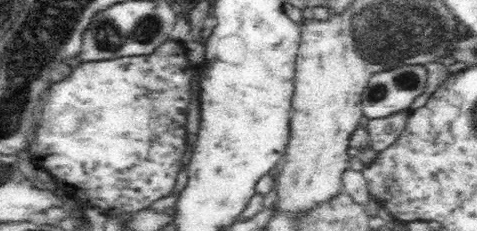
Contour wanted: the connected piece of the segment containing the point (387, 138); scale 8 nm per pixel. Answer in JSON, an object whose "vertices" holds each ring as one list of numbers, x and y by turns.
{"vertices":[[400,111,386,118,369,119,366,127,368,146,375,151,384,150,390,146,404,130,409,112]]}

